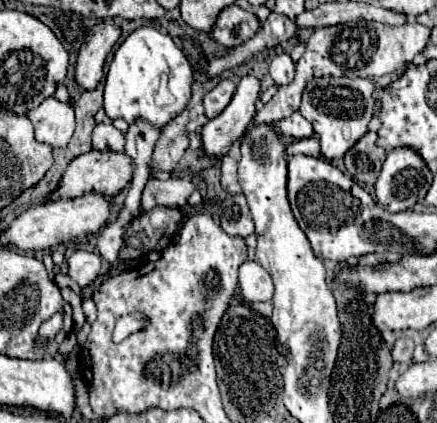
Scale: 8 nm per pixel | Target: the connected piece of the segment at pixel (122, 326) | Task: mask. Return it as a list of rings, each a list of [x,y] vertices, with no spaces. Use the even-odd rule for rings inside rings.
[[[132,313],[132,315],[126,315],[124,319],[120,319],[116,323],[116,329],[114,329],[114,343],[120,343],[124,341],[128,335],[140,331],[146,327],[146,319],[140,315],[140,313]]]

